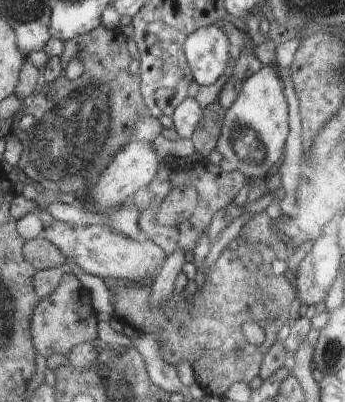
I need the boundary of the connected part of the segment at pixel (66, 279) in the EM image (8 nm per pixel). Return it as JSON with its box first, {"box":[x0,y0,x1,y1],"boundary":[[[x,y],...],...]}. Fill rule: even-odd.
{"box":[30,273,98,359],"boundary":[[[63,273],[59,286],[44,299],[39,299],[30,320],[30,333],[36,355],[47,359],[54,353],[64,356],[84,342],[95,343],[98,318],[91,297],[76,275]]]}

